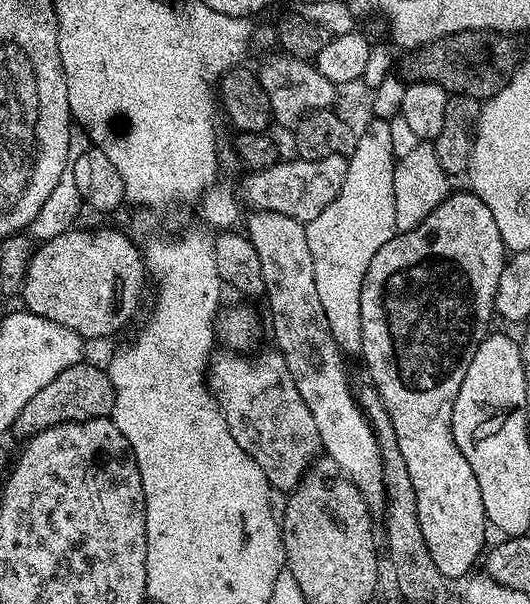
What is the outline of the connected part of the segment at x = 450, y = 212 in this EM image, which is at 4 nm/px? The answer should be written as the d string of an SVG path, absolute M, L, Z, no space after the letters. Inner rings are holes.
M451 192L448 193L444 202L437 204L437 208L429 212L429 216L425 216L425 220L421 220L417 228L404 234L396 233L395 237L389 240L389 244L385 244L377 251L365 272L365 280L361 284L361 359L363 358L364 364L367 365L367 374L371 377L368 378L370 385L374 386L375 391L381 396L389 412L389 420L393 420L393 432L397 432L397 444L401 447L401 456L405 456L405 468L409 468L409 480L413 480L413 492L417 500L417 520L421 520L421 533L425 535L425 544L429 544L429 556L433 556L433 564L437 564L437 568L448 580L463 577L466 579L476 569L474 568L475 561L478 558L480 561L488 545L489 523L481 488L478 487L473 468L465 460L461 448L457 448L451 425L453 424L453 404L457 392L461 392L461 380L465 380L465 372L473 360L473 352L477 352L477 348L489 333L487 325L490 324L495 314L497 284L501 280L503 265L508 257L509 251L501 240L501 232L497 232L493 212L489 212L487 205L477 195L470 192L464 192L464 194Z

